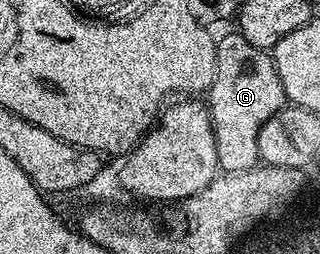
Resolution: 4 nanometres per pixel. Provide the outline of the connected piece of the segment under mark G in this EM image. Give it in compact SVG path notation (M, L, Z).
M239 31L217 41L215 79L207 91L207 108L213 124L217 164L226 173L254 169L259 163L259 131L273 113L286 108L287 98L272 52L247 43Z

